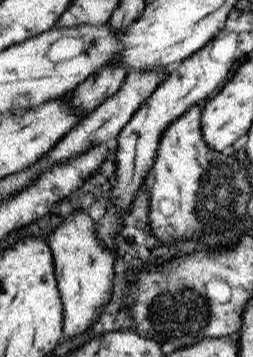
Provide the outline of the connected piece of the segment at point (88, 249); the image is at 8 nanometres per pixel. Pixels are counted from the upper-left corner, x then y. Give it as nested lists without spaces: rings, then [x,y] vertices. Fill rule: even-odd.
[[[78,210],[78,214],[73,212],[67,216],[47,241],[53,254],[56,280],[64,309],[63,338],[75,338],[83,334],[86,328],[100,319],[112,298],[115,255],[97,238],[95,224],[88,211]]]

